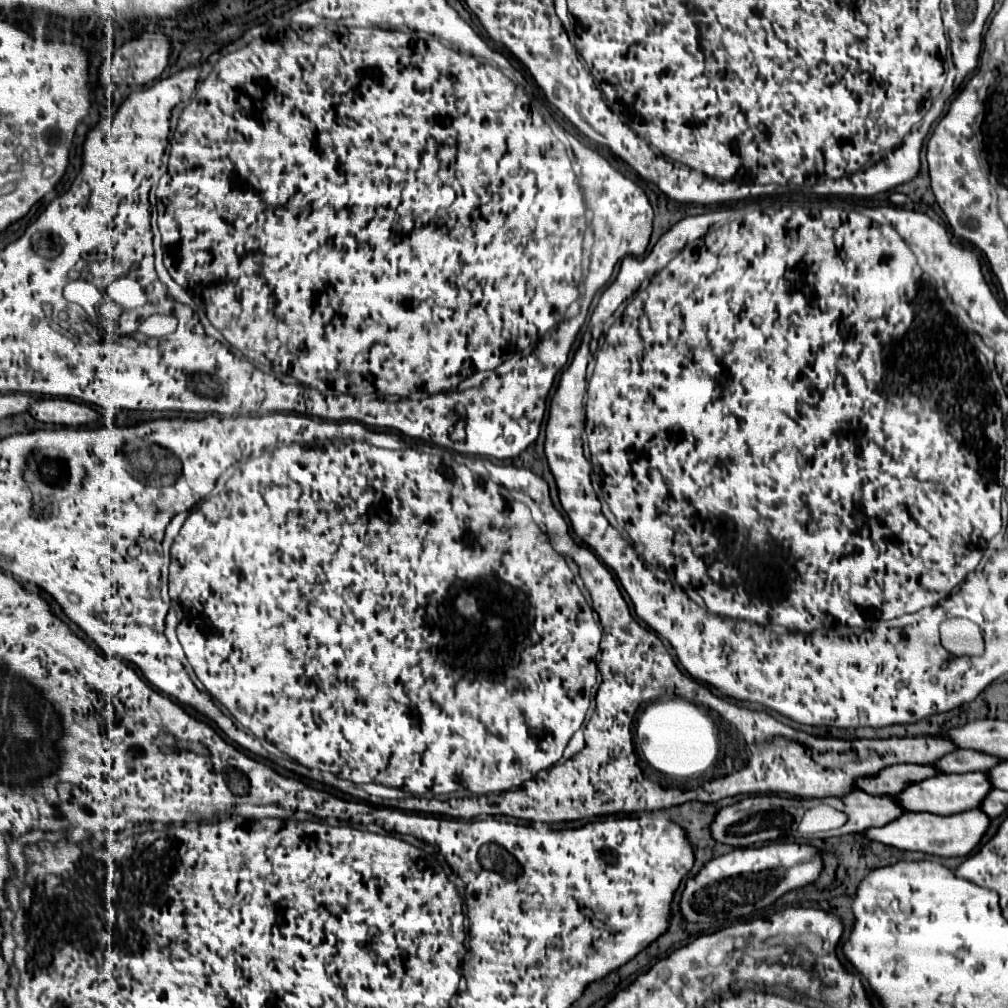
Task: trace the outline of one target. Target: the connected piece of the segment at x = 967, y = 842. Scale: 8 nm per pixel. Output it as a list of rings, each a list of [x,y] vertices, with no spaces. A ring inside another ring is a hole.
[[[966,810],[952,816],[936,816],[936,814],[900,814],[894,822],[888,822],[880,828],[870,828],[864,832],[864,836],[872,842],[880,842],[886,846],[894,846],[898,850],[912,850],[912,852],[926,852],[942,858],[952,856],[966,856],[970,854],[980,838],[984,836],[986,828],[990,824],[990,818],[980,810]]]

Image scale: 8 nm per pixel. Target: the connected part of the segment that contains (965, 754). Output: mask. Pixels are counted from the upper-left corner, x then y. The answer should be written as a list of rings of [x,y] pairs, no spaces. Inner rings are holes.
[[[954,750],[950,754],[944,754],[944,758],[940,758],[934,764],[938,766],[938,772],[944,772],[944,774],[966,774],[966,772],[978,772],[978,770],[988,772],[998,762],[1000,762],[998,758],[992,758],[982,752]]]

